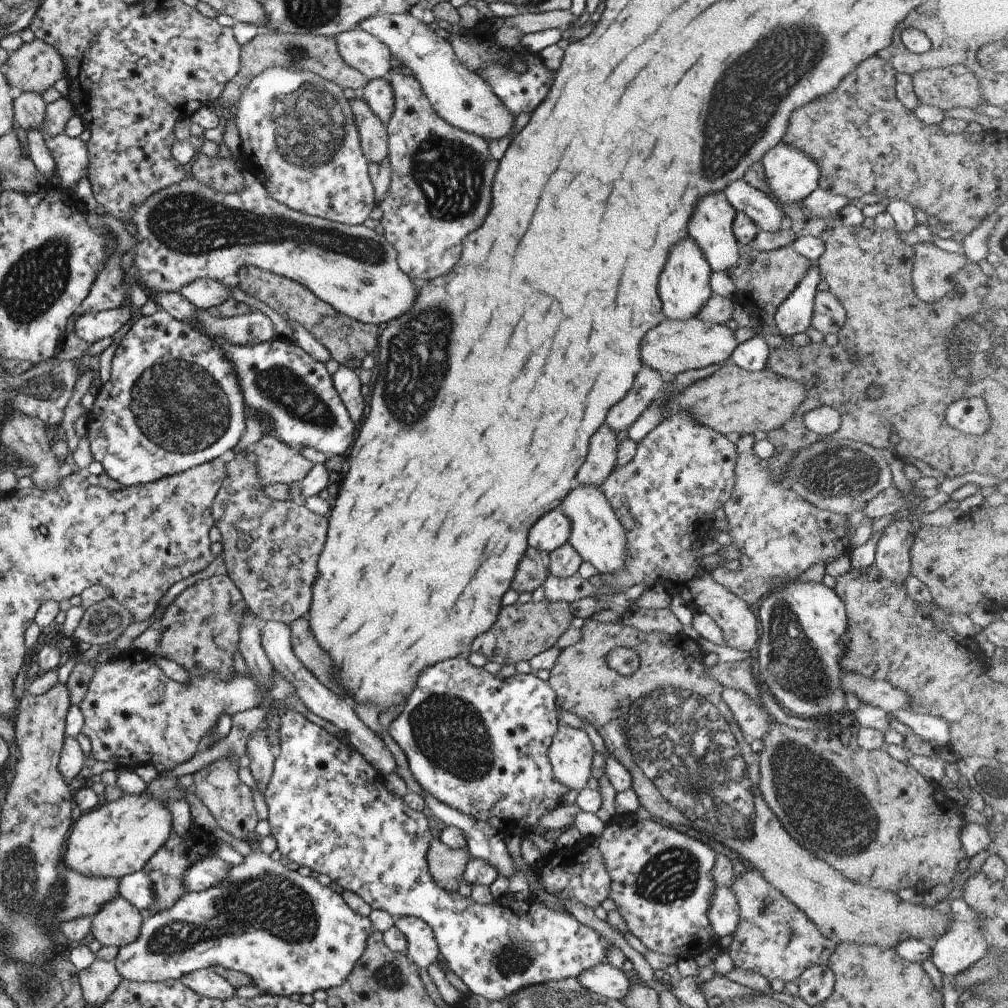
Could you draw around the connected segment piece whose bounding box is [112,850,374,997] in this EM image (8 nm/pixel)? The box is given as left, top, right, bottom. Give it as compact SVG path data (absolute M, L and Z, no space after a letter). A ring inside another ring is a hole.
M257 850L244 856L241 864L231 865L217 886L189 891L171 908L142 920L137 938L121 946L112 963L122 979L135 982L177 980L191 971L219 966L249 976L252 985L268 995L312 994L345 980L373 931L369 918L348 908L340 894Z

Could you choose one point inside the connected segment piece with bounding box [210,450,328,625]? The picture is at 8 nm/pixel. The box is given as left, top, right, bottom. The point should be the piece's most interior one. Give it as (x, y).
(270, 548)

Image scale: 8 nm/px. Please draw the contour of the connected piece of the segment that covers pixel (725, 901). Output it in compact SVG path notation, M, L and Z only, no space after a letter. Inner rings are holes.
M715 886L708 910L708 921L714 934L719 938L723 938L727 934L732 935L737 928L738 912L737 900L729 887Z

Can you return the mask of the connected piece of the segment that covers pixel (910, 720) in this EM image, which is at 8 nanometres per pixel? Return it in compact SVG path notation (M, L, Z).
M895 710L890 715L891 718L909 726L921 740L931 742L937 749L946 750L949 728L943 718L932 714L915 714L909 710Z

